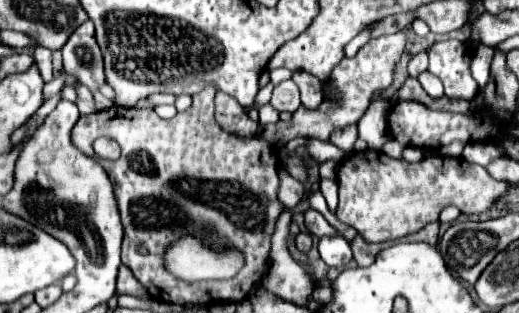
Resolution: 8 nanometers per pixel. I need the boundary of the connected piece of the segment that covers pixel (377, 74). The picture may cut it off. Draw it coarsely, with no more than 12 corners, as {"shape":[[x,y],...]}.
{"shape":[[402,32],[370,40],[330,76],[338,104],[298,108],[260,124],[276,148],[296,136],[328,140],[356,124],[376,90],[390,88]]}

